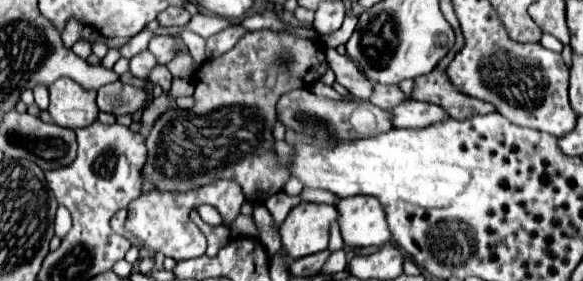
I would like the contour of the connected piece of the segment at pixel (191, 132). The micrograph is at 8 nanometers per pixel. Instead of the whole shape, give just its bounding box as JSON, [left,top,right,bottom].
[141,29,327,197]

